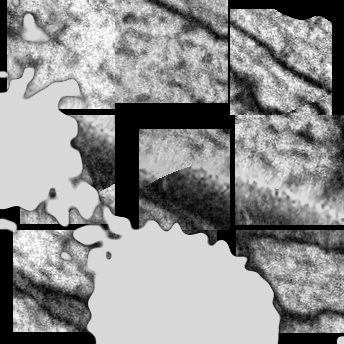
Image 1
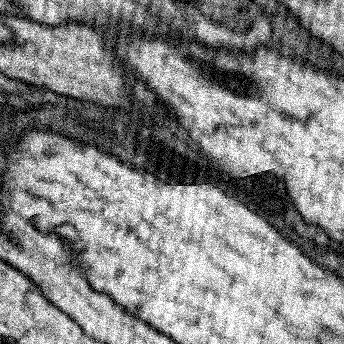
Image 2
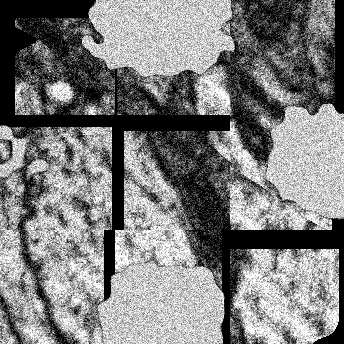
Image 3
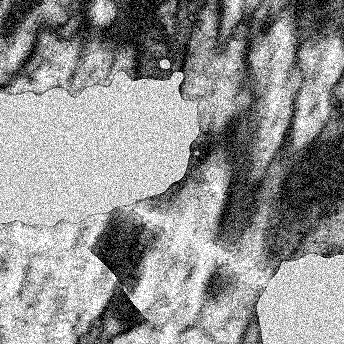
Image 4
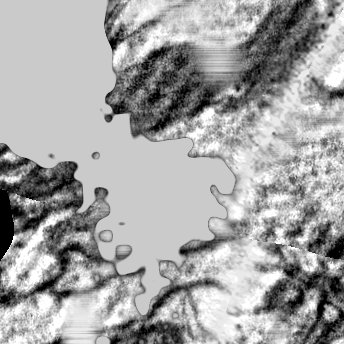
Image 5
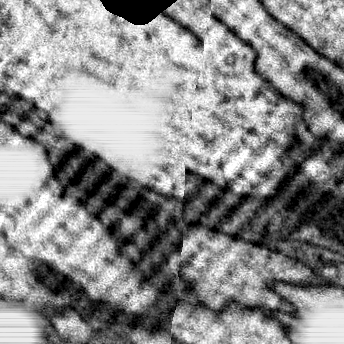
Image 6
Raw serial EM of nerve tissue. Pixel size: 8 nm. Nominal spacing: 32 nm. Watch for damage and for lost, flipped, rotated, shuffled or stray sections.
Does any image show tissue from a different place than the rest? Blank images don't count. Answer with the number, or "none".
5

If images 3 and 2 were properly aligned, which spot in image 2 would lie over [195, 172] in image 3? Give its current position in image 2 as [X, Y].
[155, 151]

